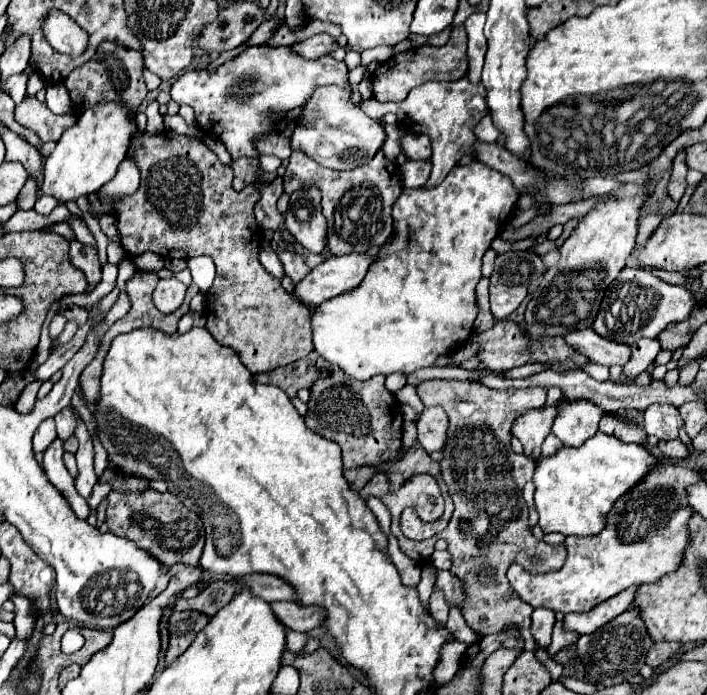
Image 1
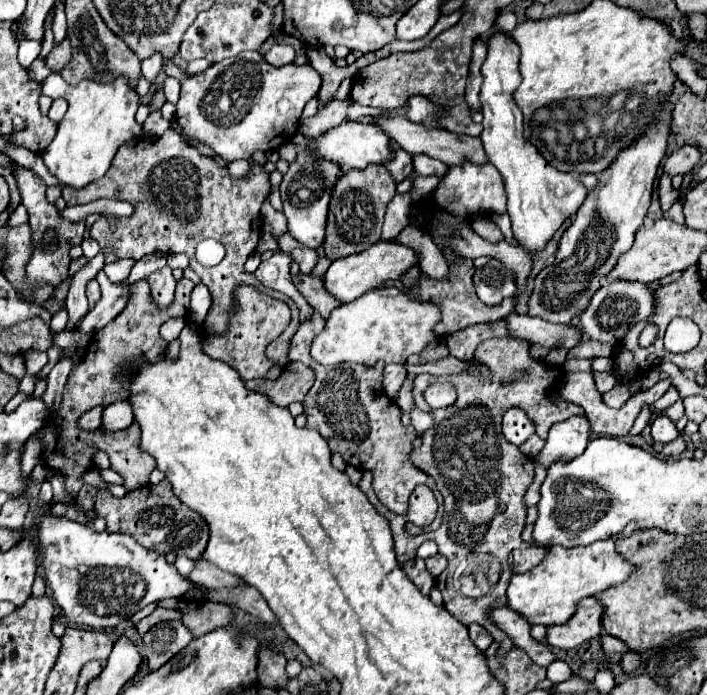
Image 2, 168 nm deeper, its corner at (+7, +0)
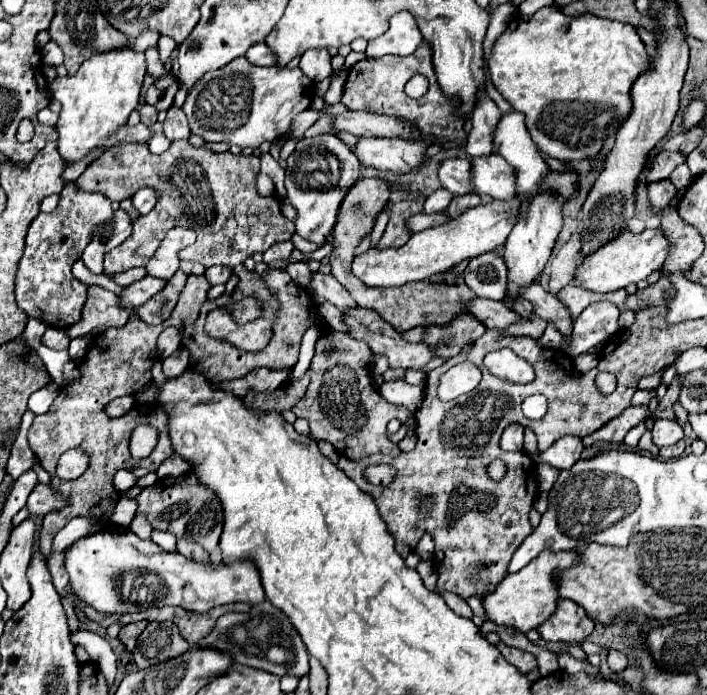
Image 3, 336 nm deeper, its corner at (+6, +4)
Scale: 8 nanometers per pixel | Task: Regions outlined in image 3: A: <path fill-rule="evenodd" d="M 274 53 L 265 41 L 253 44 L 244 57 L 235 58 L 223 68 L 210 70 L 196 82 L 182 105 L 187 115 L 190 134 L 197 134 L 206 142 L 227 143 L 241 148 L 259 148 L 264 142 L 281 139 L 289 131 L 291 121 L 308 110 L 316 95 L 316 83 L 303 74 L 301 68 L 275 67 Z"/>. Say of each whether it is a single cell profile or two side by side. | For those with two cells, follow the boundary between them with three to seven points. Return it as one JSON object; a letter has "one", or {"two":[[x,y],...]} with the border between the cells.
{"A":{"two":[[243,57],[254,65],[273,66]]}}

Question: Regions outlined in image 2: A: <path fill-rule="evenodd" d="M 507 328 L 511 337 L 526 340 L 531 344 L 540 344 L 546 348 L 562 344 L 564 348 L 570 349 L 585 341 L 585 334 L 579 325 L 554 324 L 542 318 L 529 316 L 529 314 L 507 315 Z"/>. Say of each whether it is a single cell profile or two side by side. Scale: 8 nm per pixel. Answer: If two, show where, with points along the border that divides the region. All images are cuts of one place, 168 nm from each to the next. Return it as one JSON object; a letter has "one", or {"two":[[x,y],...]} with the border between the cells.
{"A":"one"}

